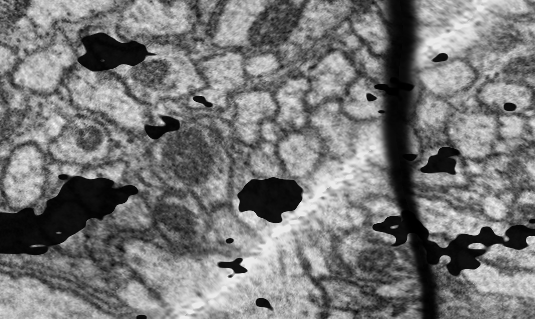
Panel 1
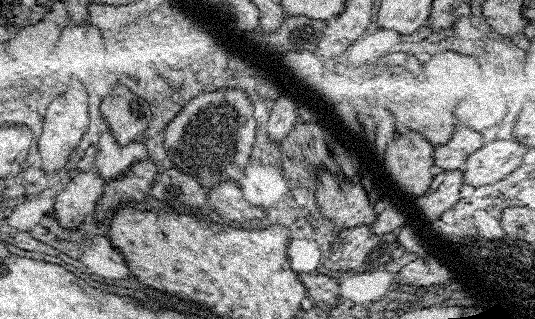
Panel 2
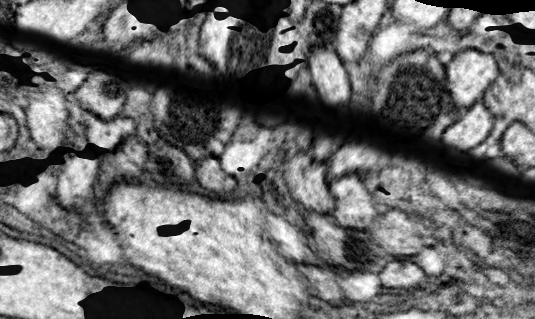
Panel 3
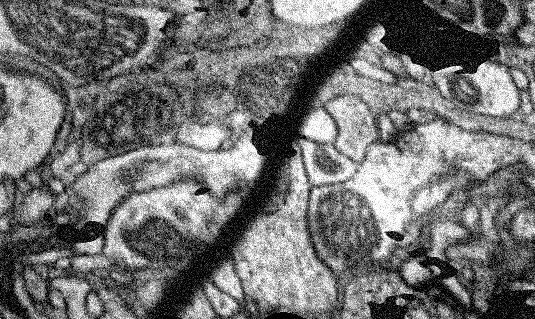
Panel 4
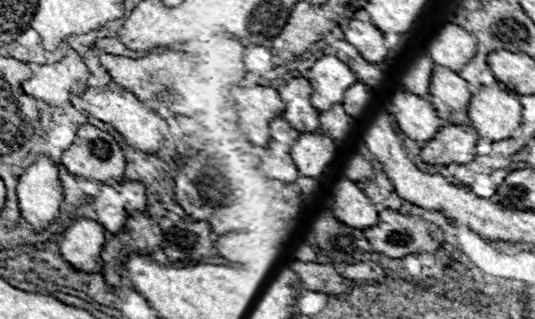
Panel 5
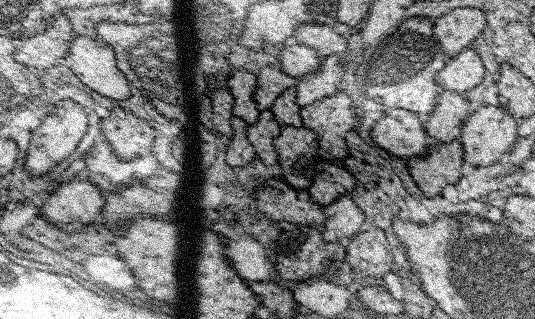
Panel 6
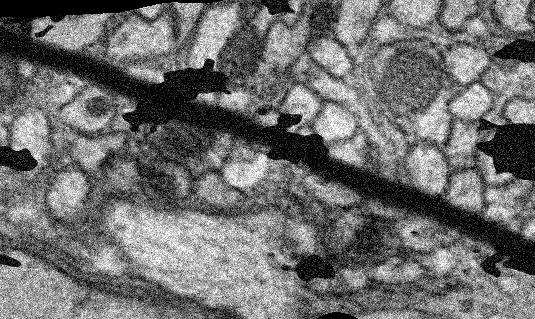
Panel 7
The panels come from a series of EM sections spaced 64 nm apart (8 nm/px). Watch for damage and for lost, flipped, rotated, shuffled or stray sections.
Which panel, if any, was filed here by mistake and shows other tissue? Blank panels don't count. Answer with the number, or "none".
4

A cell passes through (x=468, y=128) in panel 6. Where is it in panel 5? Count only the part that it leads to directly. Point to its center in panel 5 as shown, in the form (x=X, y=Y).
(x=495, y=115)

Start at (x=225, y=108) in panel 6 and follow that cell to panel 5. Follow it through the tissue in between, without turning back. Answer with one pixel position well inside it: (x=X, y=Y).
(x=260, y=104)

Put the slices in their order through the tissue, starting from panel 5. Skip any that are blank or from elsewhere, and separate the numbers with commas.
5, 1, 7, 3, 2, 6

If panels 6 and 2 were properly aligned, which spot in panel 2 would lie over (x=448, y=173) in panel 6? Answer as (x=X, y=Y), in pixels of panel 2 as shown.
(x=444, y=200)

